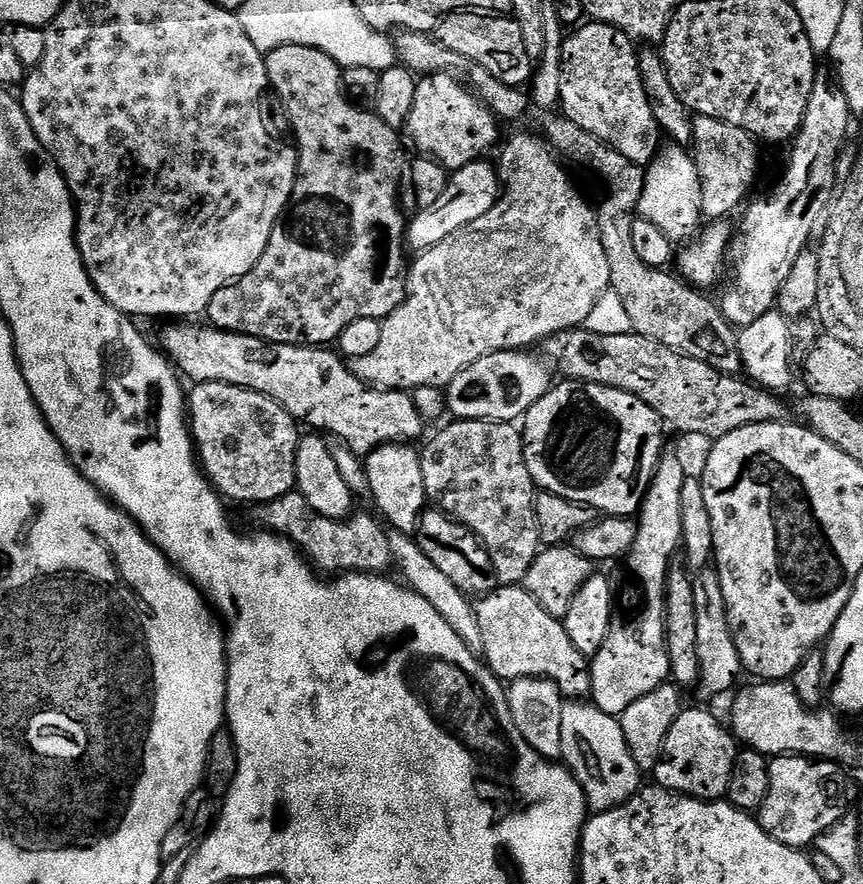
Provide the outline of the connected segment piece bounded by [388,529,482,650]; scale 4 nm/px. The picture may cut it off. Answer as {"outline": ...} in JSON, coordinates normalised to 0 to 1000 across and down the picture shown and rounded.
{"outline":[[[453,598],[450,602],[450,612],[455,639],[463,645],[467,652],[465,655],[477,669],[494,676],[508,690],[508,695],[511,695],[512,699],[517,699],[517,704],[521,704],[526,717],[531,717],[531,722],[535,722],[535,726],[540,726],[542,733],[559,734],[559,708],[554,708],[550,682],[539,674],[535,667],[531,667],[531,663],[526,663],[526,658],[521,658],[521,654],[517,654],[517,649],[513,649],[512,645],[495,631],[481,607],[472,602]]]}

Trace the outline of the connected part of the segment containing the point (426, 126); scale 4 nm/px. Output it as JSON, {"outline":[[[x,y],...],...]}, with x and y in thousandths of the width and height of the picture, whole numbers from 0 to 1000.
{"outline":[[[504,81],[502,86],[486,87],[480,102],[480,124],[475,124],[470,150],[482,162],[483,173],[501,178],[514,190],[527,192],[562,175],[561,171],[575,158],[575,140],[576,132],[570,130],[565,119],[541,95],[516,81]]]}

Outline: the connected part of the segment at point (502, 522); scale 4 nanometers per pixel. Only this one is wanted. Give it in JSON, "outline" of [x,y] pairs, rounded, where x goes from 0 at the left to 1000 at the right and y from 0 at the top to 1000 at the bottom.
{"outline":[[[525,474],[523,479],[487,511],[492,562],[499,569],[502,566],[509,578],[539,593],[560,613],[581,662],[603,661],[628,619],[621,585],[623,553],[610,527],[607,490],[597,479],[587,475]]]}

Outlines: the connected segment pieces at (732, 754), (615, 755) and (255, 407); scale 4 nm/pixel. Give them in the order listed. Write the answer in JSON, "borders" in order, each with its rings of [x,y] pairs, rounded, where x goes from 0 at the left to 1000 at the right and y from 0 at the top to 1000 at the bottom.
{"borders":[[[[794,800],[781,821],[776,821],[776,830],[772,830],[767,857],[758,870],[759,886],[804,905],[838,906],[844,899],[846,876],[855,850],[852,831],[840,820],[839,824],[823,807],[811,801]]],[[[656,794],[651,799],[651,860],[677,890],[677,902],[687,920],[705,919],[708,914],[721,912],[744,890],[744,870],[735,862],[730,844],[725,844],[725,830],[721,830],[717,813],[702,808],[685,794]]],[[[257,432],[227,434],[224,440],[216,448],[216,474],[225,510],[236,537],[256,562],[305,572],[343,552],[343,515],[350,489],[330,462],[308,446]]]]}

